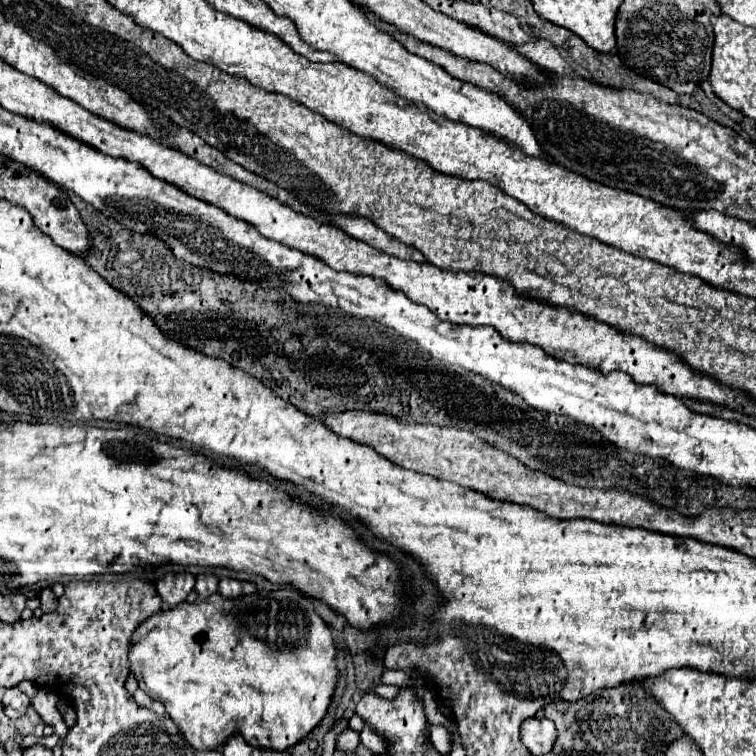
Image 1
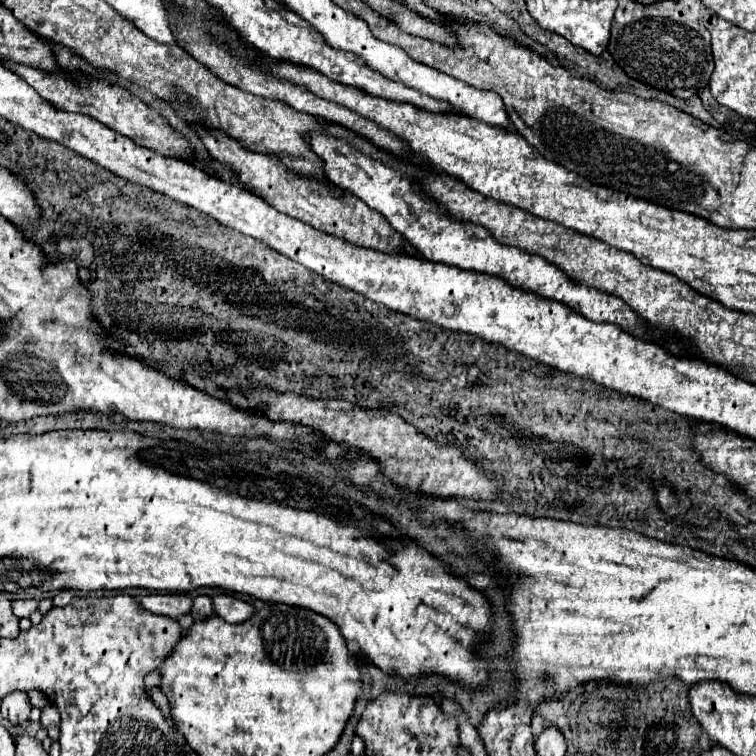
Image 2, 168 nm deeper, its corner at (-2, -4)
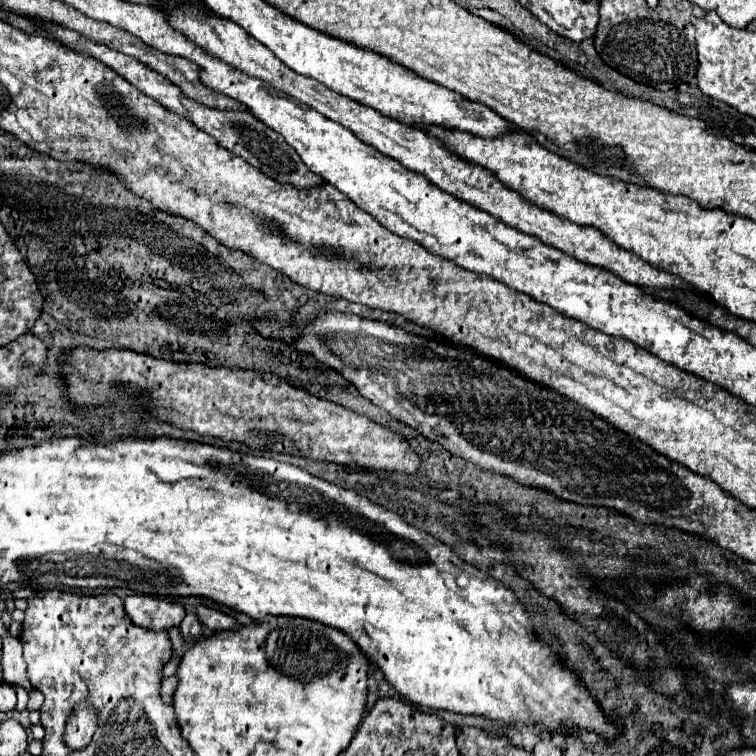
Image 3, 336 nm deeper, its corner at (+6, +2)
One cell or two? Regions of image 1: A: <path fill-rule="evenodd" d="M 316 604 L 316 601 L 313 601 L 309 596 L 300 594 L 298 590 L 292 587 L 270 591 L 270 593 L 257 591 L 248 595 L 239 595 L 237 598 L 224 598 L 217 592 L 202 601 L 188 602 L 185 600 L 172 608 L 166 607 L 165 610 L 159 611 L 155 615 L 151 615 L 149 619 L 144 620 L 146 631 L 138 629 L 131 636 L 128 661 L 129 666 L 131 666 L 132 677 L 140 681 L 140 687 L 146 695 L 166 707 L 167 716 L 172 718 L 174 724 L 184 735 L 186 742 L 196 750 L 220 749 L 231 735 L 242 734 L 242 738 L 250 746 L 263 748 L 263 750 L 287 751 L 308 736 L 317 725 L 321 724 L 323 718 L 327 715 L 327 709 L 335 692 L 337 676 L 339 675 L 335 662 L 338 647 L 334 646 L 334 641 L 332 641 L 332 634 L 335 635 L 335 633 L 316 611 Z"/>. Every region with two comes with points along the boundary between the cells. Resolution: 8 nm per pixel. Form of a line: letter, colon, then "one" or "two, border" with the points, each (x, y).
A: one

